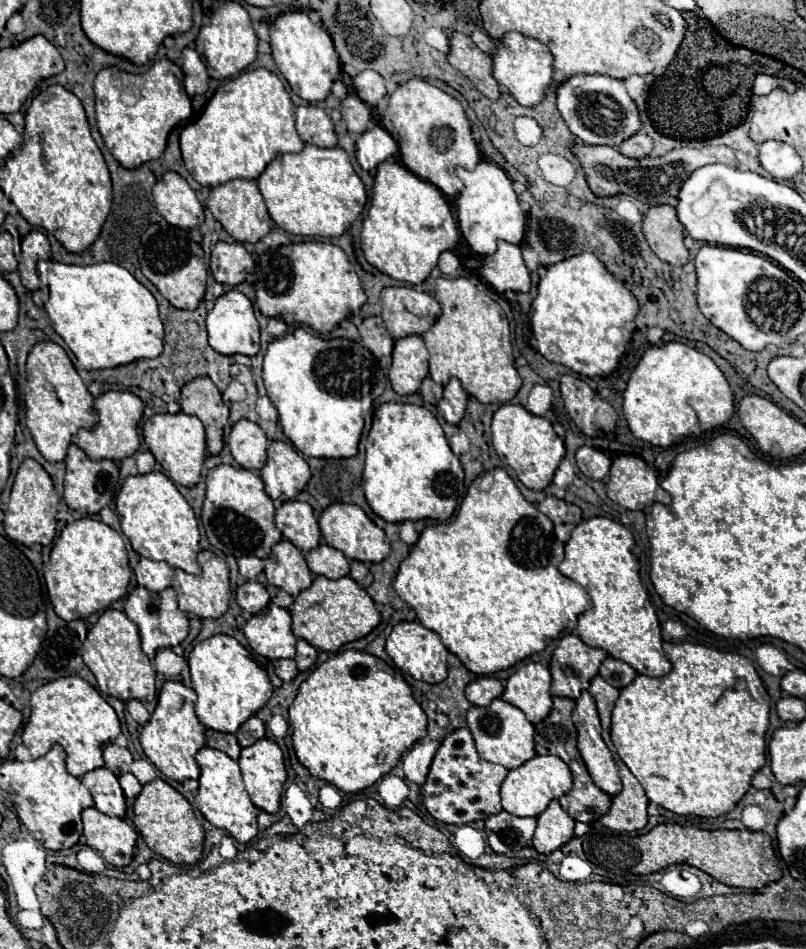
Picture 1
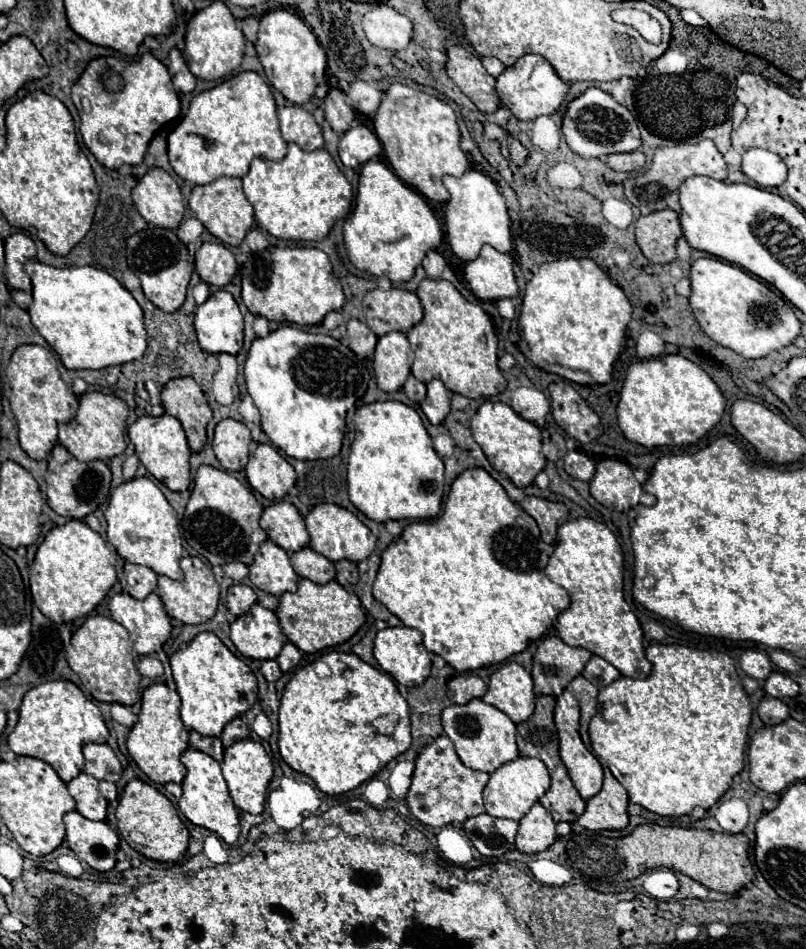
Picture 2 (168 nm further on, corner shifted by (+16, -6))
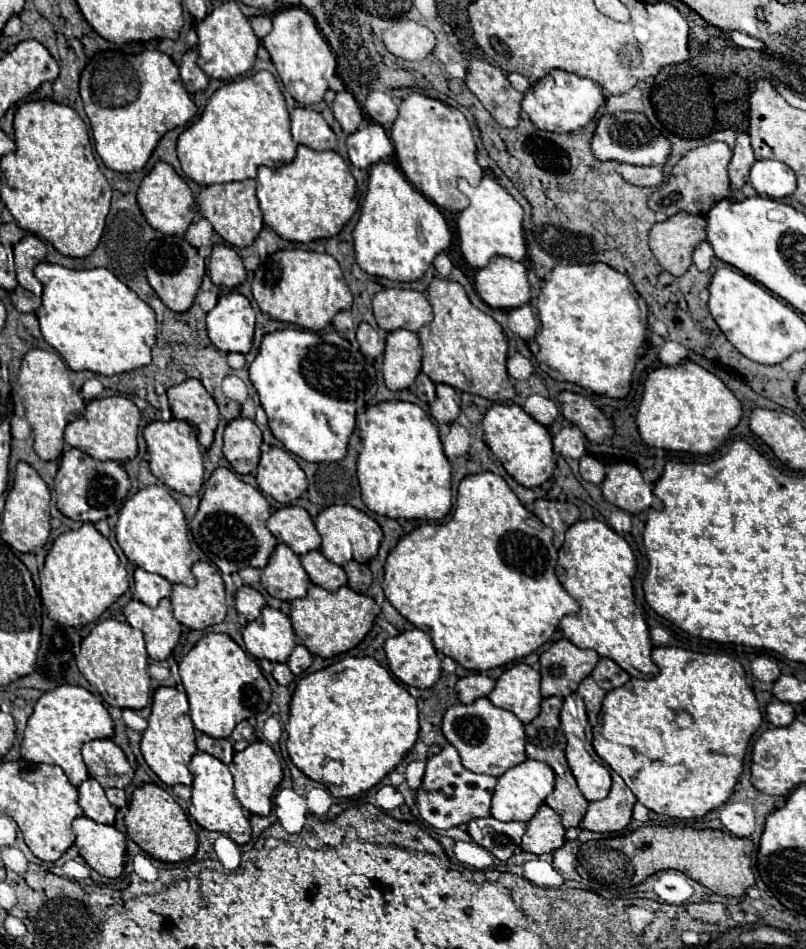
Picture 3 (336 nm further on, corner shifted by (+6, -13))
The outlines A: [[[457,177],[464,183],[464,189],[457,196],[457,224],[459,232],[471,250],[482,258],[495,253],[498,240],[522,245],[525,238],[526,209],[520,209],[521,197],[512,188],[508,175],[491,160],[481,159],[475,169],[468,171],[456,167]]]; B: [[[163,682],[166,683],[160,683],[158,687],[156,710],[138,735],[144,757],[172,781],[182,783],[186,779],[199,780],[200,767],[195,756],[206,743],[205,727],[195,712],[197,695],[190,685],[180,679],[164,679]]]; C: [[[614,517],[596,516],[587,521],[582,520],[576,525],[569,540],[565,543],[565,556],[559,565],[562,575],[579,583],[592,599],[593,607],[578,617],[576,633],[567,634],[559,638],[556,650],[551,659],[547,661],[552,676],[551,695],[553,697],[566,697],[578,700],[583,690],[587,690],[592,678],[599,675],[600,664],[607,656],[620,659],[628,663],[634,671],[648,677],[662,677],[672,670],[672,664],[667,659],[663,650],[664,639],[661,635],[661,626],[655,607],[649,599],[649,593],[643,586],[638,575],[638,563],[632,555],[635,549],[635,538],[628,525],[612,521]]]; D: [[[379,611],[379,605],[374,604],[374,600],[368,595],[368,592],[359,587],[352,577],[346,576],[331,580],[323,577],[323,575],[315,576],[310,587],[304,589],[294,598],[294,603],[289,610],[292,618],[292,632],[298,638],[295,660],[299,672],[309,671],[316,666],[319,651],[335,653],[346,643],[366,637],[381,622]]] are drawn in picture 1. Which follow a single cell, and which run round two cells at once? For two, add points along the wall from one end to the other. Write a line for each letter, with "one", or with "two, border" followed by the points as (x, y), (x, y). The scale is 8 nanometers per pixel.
A: one
B: one
C: two, border (576, 633), (584, 643), (601, 648), (608, 655)
D: two, border (298, 639), (300, 637), (306, 640), (319, 650)

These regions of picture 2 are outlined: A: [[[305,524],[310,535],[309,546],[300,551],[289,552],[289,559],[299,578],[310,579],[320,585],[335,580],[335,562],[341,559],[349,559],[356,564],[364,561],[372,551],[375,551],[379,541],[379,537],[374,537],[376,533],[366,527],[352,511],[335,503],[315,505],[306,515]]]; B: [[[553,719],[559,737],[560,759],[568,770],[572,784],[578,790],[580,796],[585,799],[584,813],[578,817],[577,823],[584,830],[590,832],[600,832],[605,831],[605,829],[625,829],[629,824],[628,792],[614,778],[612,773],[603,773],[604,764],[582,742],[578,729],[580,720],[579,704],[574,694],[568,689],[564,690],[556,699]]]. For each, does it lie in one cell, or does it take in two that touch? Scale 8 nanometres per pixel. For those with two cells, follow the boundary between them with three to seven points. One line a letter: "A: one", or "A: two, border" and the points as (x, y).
A: two, border (308, 546), (321, 554), (334, 562)
B: two, border (603, 773), (602, 785), (599, 791), (585, 800)

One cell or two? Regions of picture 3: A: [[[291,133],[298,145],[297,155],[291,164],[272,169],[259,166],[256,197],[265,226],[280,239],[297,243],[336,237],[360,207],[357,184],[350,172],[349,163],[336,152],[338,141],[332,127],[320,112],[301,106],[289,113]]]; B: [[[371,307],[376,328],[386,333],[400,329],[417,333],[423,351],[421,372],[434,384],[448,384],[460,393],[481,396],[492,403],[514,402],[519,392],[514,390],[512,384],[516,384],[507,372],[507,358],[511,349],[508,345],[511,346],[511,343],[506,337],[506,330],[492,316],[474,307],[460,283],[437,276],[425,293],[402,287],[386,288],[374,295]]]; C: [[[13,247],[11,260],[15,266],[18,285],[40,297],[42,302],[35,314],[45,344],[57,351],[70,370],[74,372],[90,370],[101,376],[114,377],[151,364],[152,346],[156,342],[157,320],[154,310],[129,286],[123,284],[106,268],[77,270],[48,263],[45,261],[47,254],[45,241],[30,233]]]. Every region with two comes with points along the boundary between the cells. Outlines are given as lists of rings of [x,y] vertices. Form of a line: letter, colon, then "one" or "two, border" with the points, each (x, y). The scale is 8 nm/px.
A: two, border (298, 146), (303, 144), (318, 151), (328, 149), (335, 151)
B: two, border (425, 293), (424, 295), (432, 308), (432, 319), (417, 333)
C: two, border (44, 261), (41, 260), (33, 268), (35, 278), (42, 287), (40, 296)

